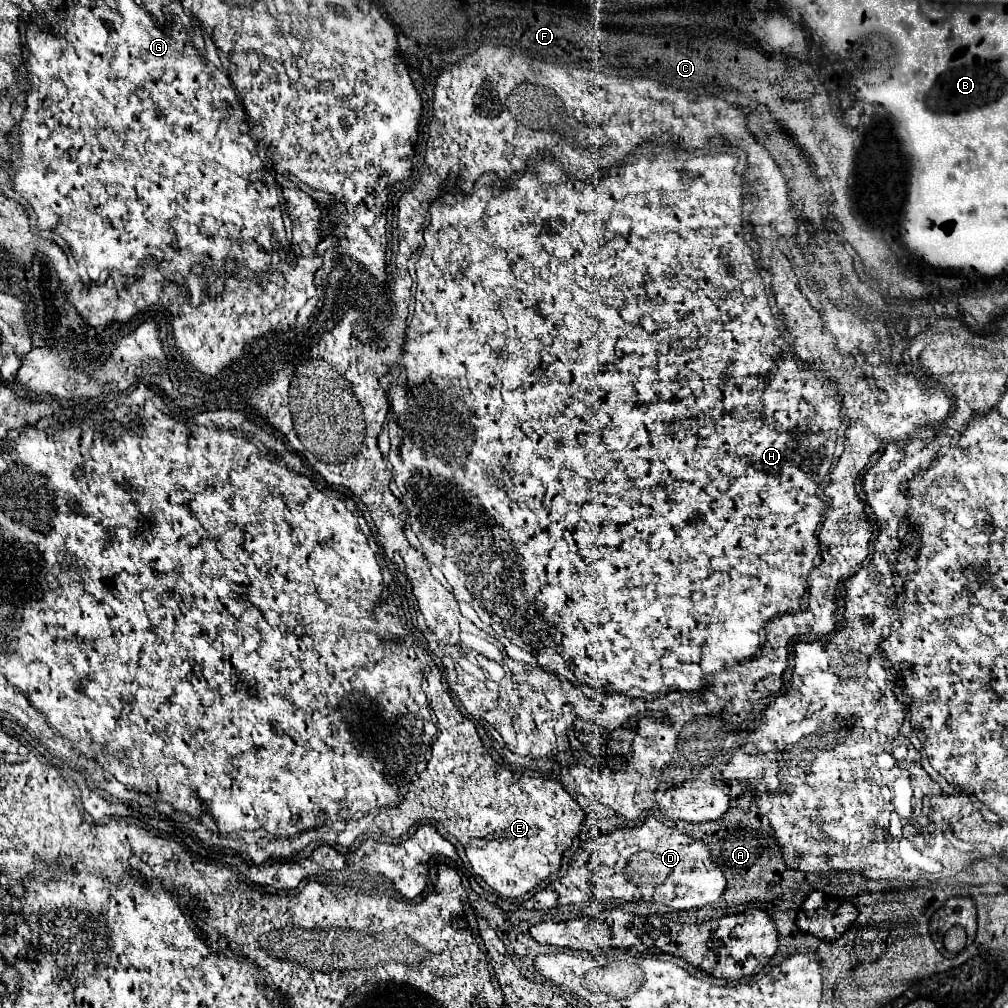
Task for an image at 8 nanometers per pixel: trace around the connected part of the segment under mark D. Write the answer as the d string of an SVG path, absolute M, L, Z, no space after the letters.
M648 817L638 829L616 829L584 843L572 855L566 875L550 883L548 889L536 893L523 907L536 911L552 909L556 905L608 903L620 899L628 903L628 907L632 907L632 903L644 903L632 907L632 913L636 916L663 917L692 907L700 909L708 905L708 901L718 901L724 885L724 873L714 863L714 855L708 845L666 827L656 817Z

